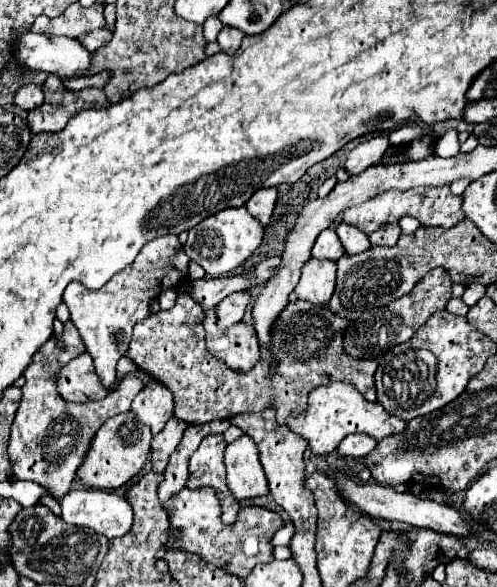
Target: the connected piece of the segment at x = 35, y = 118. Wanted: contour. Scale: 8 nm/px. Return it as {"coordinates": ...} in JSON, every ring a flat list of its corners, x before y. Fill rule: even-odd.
{"coordinates":[[49,77,43,85,45,103,33,111,29,111,27,123,33,133,43,131,61,131,67,121,83,109,89,107,109,107,109,101,103,89,83,89,83,91,67,91,59,77]]}

